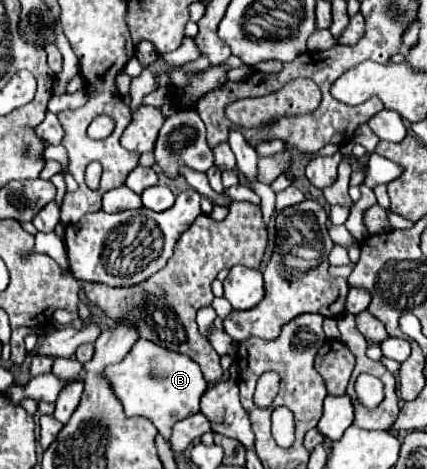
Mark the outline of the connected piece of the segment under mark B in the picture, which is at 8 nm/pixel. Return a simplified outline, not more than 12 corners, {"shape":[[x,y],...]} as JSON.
{"shape":[[139,339],[103,371],[125,415],[169,447],[199,413],[207,381],[193,359]]}

